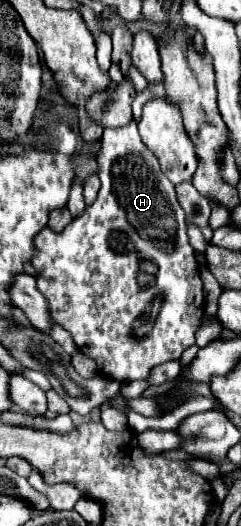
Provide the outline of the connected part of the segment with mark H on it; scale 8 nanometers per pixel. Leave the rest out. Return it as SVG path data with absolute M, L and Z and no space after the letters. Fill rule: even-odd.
M135 118L121 128L105 128L103 136L101 136L101 150L97 154L97 166L99 166L99 180L101 180L101 190L97 200L85 208L85 212L77 218L73 218L61 232L51 230L49 226L43 228L35 240L33 240L33 258L31 264L35 268L35 280L37 280L37 288L39 292L45 296L47 304L49 304L49 314L53 318L53 322L61 324L75 340L79 352L83 352L85 356L93 358L97 362L99 372L103 372L109 378L115 378L119 382L129 382L129 380L145 380L149 370L153 366L159 366L167 360L175 360L183 354L185 348L195 344L195 332L201 324L201 316L205 310L205 294L203 294L203 282L199 278L199 266L195 260L195 250L189 244L187 238L187 222L185 222L185 212L181 208L181 204L177 202L177 194L175 194L175 186L171 184L171 180L163 174L159 160L155 158L155 154L151 154L151 150L147 150L147 146L143 144L139 130L137 130L137 122Z

